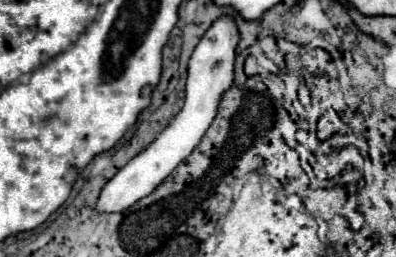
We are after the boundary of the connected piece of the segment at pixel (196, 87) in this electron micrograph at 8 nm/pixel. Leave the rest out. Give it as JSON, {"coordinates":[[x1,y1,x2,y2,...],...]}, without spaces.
{"coordinates":[[220,17,214,21,214,25,204,33,200,43,196,45,190,63,188,63,188,77,186,77,186,97,184,107,168,121,168,125,162,129,162,133,134,159,130,159,102,189,100,199,96,203,98,211,106,213,120,213,126,211,130,205,134,205,138,199,150,195,174,167,184,161,192,149,200,143,202,135,214,121,218,99,230,87,234,81,234,57,236,57,236,45,238,45,238,29,232,17]]}

